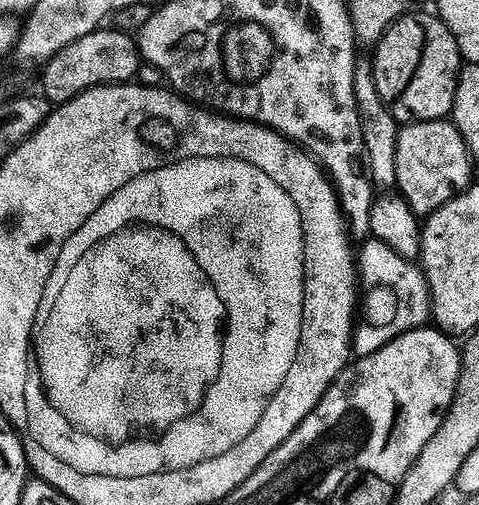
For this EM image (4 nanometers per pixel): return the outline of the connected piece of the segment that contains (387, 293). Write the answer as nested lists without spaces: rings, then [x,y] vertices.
[[[369,239],[363,247],[365,248],[361,252],[359,249],[358,252],[358,284],[362,289],[362,316],[364,312],[364,321],[361,324],[359,321],[354,332],[354,352],[360,358],[373,356],[378,350],[386,347],[390,341],[398,339],[402,334],[425,327],[433,319],[432,291],[423,267],[419,263],[402,257],[400,253],[396,253],[389,245],[383,244],[378,239]]]

